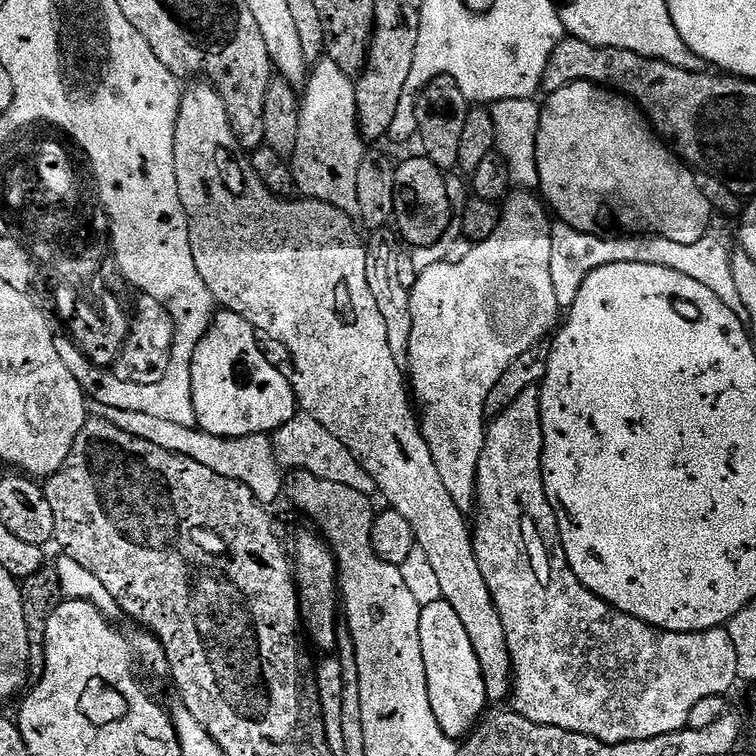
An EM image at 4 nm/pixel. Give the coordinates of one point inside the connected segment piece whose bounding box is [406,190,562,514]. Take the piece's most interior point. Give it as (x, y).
(470, 319)

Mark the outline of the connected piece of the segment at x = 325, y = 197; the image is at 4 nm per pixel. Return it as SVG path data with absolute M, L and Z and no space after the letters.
M321 58L311 65L299 99L298 142L290 157L295 191L301 197L326 202L350 217L359 217L358 166L366 155L366 141L356 121L355 79L347 76L338 62Z

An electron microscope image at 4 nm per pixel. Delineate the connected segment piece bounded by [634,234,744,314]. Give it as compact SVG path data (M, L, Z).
M640 234L635 237L636 252L634 259L638 262L646 262L650 266L666 266L666 270L678 270L678 274L686 274L690 278L694 278L694 282L702 282L702 286L706 286L706 290L710 290L714 294L718 294L718 298L726 305L730 306L730 310L740 314L744 312L742 306L742 294L738 294L738 285L734 283L734 270L732 269L732 252L720 240L715 240L715 235L709 234L703 236L698 242L672 242L670 238L662 238L651 234Z

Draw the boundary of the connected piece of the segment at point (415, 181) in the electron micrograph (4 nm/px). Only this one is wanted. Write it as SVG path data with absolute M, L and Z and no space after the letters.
M417 154L413 160L395 165L394 178L394 228L399 239L412 248L437 243L447 234L452 216L450 199L446 196L445 173L434 166L427 156Z

